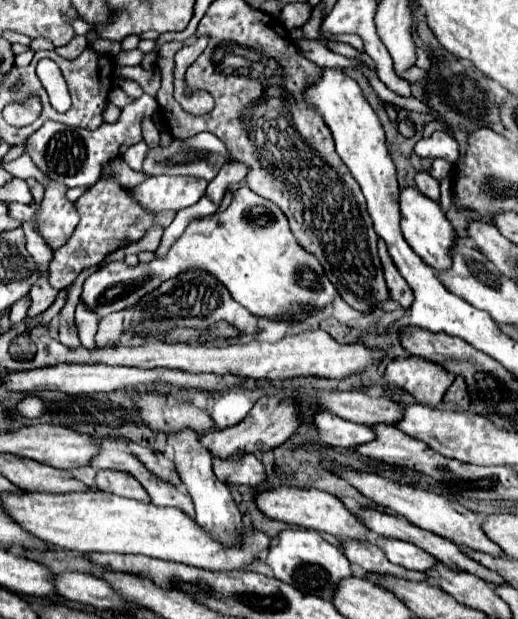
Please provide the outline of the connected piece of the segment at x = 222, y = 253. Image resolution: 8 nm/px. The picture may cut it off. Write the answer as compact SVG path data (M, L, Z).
M243 185L233 193L233 201L225 211L191 219L183 235L163 257L153 257L135 267L129 267L125 261L113 261L89 275L81 299L99 317L105 317L113 311L133 307L163 281L195 269L207 271L219 279L229 289L231 297L255 317L279 319L297 311L299 305L309 305L319 311L329 307L335 297L335 287L325 271L321 275L321 263L317 257L305 251L289 231L285 213L275 203L259 197Z

